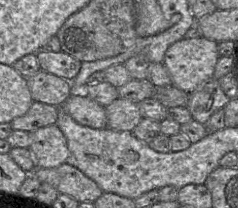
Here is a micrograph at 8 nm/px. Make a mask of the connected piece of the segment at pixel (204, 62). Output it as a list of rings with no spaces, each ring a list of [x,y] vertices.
[[[182,38],[166,51],[165,65],[171,84],[190,94],[214,77],[220,55],[218,43],[200,38]]]

